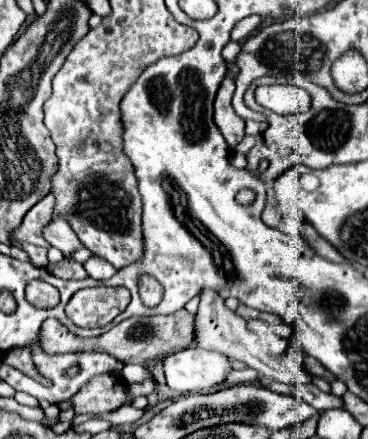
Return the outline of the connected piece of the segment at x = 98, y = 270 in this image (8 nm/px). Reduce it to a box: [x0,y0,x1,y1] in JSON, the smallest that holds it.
[84,258,118,280]

